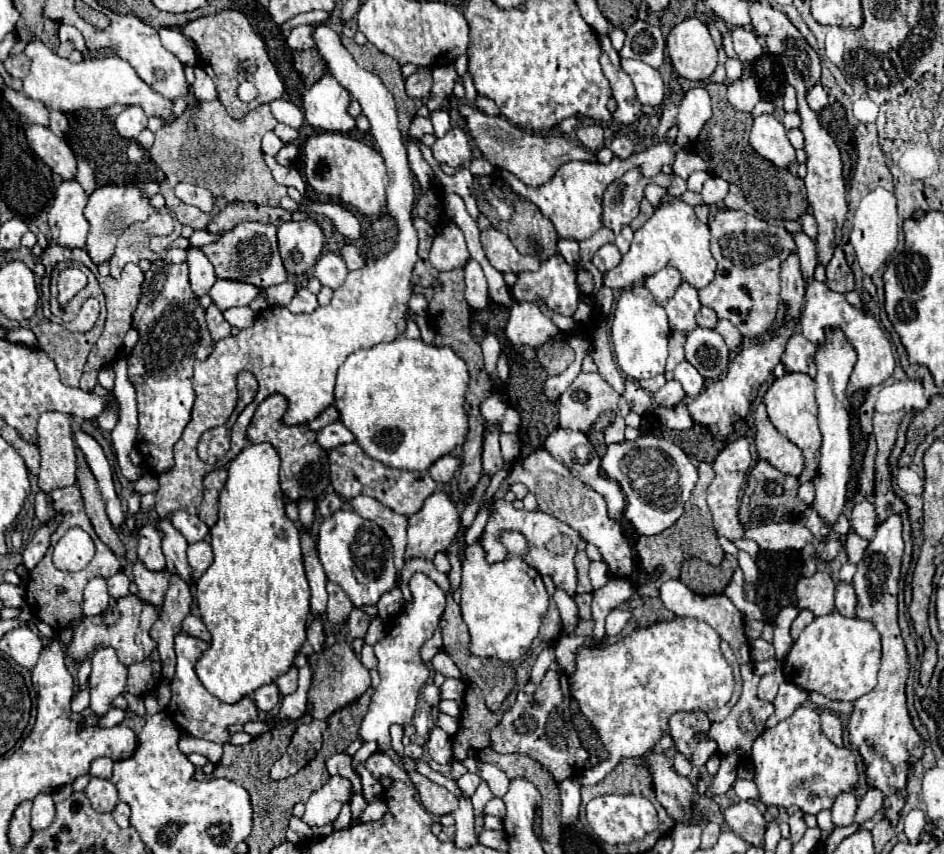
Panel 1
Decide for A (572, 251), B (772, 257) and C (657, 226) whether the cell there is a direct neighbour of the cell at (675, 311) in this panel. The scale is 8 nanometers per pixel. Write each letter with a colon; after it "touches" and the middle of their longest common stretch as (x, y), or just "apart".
A: apart
B: touches (698, 298)
C: touches (690, 284)

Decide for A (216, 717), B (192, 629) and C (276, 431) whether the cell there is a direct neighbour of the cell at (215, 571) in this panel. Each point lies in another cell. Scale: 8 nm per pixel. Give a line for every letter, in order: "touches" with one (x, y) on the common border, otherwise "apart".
A: touches (206, 688)
B: touches (205, 625)
C: touches (279, 466)

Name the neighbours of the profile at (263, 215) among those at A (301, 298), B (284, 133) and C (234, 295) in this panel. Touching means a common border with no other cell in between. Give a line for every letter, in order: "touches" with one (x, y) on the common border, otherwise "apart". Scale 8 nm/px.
A: apart
B: apart
C: apart

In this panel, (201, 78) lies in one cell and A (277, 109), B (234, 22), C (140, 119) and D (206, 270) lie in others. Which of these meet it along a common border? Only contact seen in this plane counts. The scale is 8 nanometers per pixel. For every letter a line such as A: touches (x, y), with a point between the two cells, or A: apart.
A: apart
B: touches (210, 78)
C: apart
D: apart

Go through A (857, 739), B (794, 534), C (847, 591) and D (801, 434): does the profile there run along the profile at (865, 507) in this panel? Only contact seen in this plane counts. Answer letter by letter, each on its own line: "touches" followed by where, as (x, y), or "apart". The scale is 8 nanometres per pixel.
A: touches (874, 533)
B: apart
C: apart
D: apart

